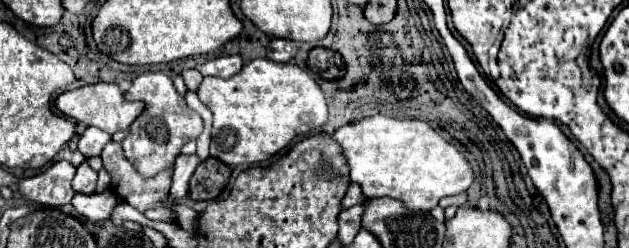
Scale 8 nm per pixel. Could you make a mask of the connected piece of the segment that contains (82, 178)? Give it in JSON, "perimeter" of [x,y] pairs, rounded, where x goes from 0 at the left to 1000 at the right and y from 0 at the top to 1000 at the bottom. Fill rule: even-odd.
{"perimeter":[[[129,657],[122,673],[122,714],[116,722],[116,762],[122,778],[135,778],[135,786],[148,786],[151,778],[151,746],[154,746],[154,698],[141,673],[141,657]]]}

